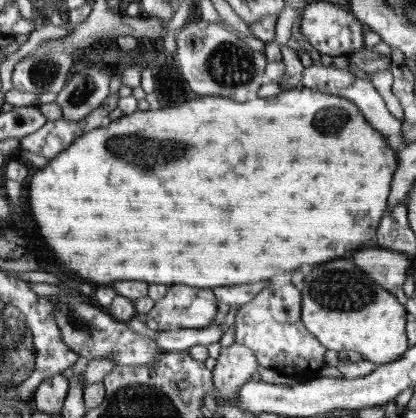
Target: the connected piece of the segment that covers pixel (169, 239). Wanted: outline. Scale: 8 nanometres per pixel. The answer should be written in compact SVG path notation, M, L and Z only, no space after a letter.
M299 87L286 90L273 97L235 101L224 96L200 97L174 107L159 107L148 111L134 111L119 119L106 121L100 128L85 132L56 158L48 160L44 168L38 168L26 180L26 212L36 226L38 238L46 252L52 254L54 262L64 266L70 274L94 282L96 286L111 286L110 282L138 280L146 285L192 284L194 288L210 288L253 284L270 280L276 274L288 273L302 264L316 265L334 258L342 258L360 246L371 246L377 236L380 220L388 207L388 195L392 187L392 174L398 167L398 156L381 136L360 114L360 108L344 96L324 94L316 90Z

